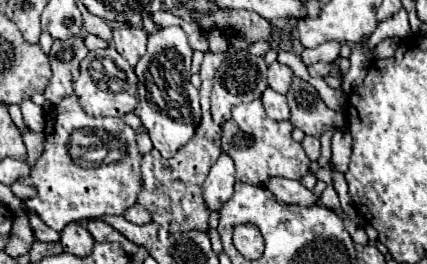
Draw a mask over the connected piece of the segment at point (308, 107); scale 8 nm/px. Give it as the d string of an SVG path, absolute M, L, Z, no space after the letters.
M294 76L286 98L290 106L290 122L304 134L320 136L326 126L342 124L340 116L324 104L318 90L298 76Z

